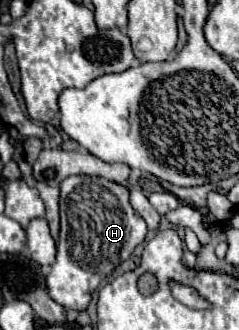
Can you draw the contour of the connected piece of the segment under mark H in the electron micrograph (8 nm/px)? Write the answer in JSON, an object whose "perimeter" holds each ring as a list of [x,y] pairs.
{"perimeter":[[[73,175],[61,183],[61,235],[57,261],[47,275],[49,295],[61,307],[83,311],[91,301],[91,293],[107,277],[107,271],[125,261],[145,239],[147,223],[129,205],[127,195],[127,187],[103,177]]]}

